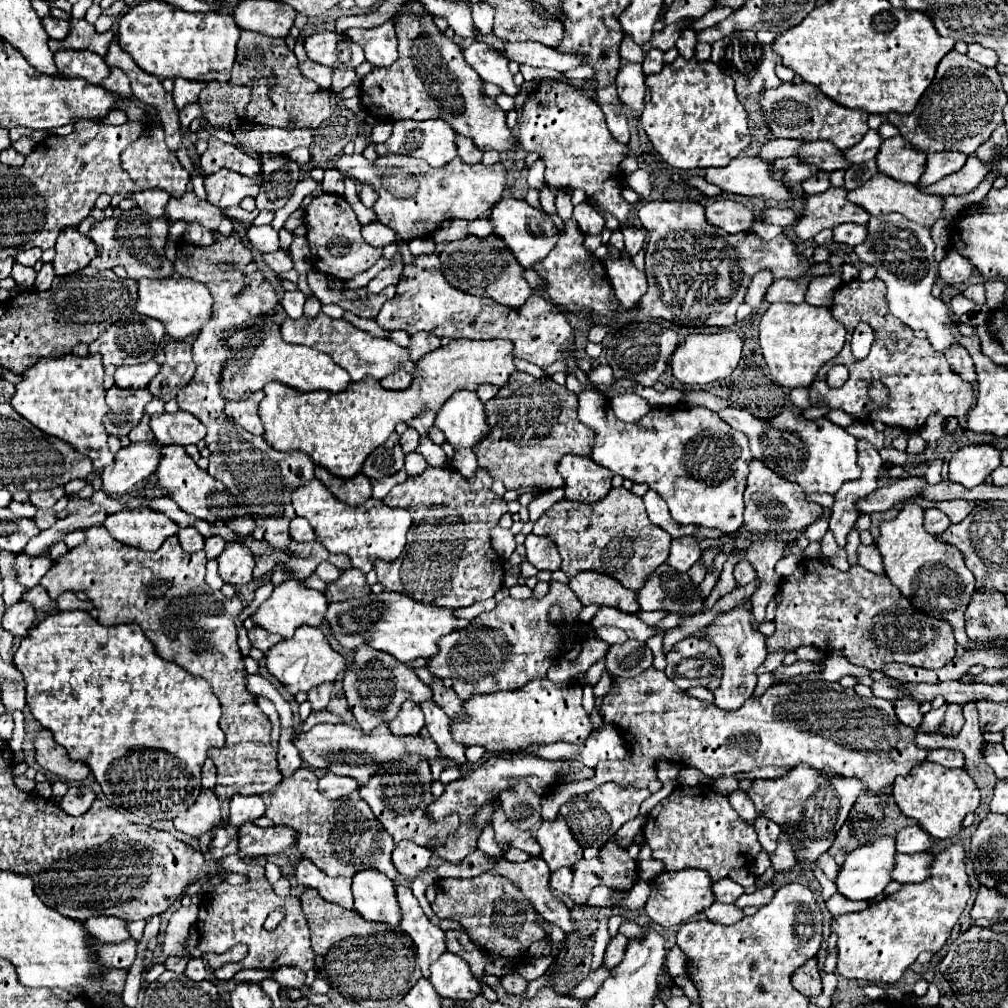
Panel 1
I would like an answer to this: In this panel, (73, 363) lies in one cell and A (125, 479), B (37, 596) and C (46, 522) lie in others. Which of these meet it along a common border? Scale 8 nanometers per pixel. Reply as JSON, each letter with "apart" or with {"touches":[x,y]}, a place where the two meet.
{"A":{"touches":[111,463]},"B":"apart","C":"apart"}

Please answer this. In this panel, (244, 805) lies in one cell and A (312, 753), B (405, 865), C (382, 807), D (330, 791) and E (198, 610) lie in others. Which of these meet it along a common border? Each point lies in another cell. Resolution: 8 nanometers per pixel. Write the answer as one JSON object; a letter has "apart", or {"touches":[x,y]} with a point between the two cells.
{"A":"apart","B":"apart","C":"apart","D":"apart","E":{"touches":[240,795]}}

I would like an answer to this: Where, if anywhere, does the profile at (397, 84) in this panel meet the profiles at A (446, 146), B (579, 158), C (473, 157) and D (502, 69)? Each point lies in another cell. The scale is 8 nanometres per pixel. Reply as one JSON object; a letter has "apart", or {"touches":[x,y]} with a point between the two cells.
{"A":{"touches":[428,119]},"B":{"touches":[517,138]},"C":{"touches":[472,141]},"D":{"touches":[471,67]}}

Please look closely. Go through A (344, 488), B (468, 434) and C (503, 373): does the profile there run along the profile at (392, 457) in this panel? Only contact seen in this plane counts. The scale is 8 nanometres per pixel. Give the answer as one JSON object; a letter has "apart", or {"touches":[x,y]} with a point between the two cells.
{"A":{"touches":[366,476]},"B":"apart","C":{"touches":[375,449]}}

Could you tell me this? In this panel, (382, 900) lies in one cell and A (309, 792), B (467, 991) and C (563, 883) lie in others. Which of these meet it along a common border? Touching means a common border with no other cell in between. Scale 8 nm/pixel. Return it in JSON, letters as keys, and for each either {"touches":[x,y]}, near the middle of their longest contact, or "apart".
{"A":{"touches":[377,872]},"B":"apart","C":"apart"}

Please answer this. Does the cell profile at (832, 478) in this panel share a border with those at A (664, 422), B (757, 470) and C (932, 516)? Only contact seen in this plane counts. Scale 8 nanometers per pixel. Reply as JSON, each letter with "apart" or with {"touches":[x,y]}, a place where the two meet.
{"A":{"touches":[738,431]},"B":{"touches":[779,475]},"C":"apart"}

